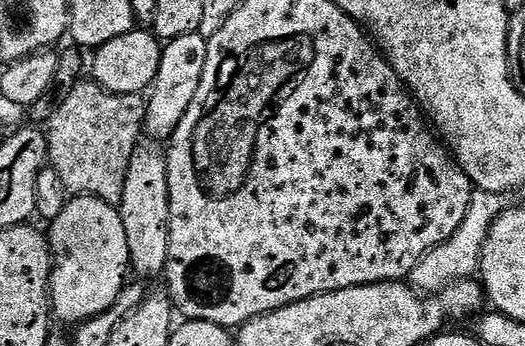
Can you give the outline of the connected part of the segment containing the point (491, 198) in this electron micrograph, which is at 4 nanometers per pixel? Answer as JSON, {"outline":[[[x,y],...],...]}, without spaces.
{"outline":[[[475,190],[468,205],[468,213],[464,213],[464,221],[460,221],[460,229],[448,237],[440,245],[436,245],[412,269],[408,277],[409,286],[415,291],[429,297],[437,295],[438,292],[446,287],[451,287],[453,283],[459,283],[462,279],[471,278],[477,272],[478,259],[482,256],[482,246],[492,229],[492,225],[502,216],[503,211],[507,210],[508,202],[505,194],[497,195],[491,191]]]}

